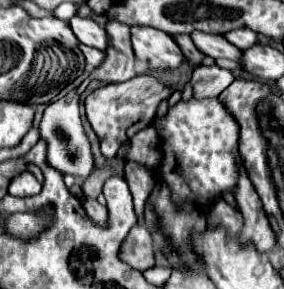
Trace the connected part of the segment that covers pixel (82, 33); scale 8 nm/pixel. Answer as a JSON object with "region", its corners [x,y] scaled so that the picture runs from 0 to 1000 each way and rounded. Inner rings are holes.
{"region":[[[257,55],[243,69],[243,90],[250,90],[250,104],[257,104],[257,118],[271,125],[278,145],[292,145],[306,159],[327,159],[327,166],[349,166],[349,173],[370,173],[377,166],[370,97],[349,90],[335,69]]]}

